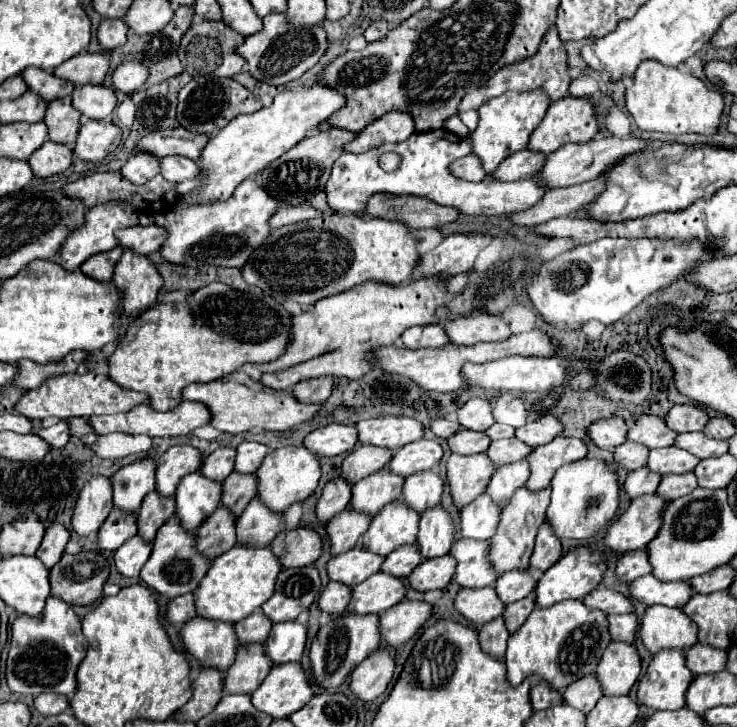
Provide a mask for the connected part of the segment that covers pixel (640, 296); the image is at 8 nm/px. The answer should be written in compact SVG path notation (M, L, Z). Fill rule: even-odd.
M601 238L597 242L577 246L539 268L531 286L527 288L531 302L541 312L541 316L559 330L579 330L589 320L599 320L605 326L621 320L637 304L641 304L649 294L673 284L675 280L689 274L703 258L713 256L713 250L705 248L697 238L693 240L627 240L627 238Z

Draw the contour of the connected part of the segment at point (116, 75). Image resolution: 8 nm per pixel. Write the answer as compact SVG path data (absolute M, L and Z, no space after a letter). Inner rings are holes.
M125 62L111 74L111 84L115 90L119 90L123 94L131 94L143 86L145 76L147 76L147 72L145 72L145 68L141 68L141 64Z

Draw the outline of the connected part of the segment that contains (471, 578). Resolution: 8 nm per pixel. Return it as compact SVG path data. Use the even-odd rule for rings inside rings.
M457 540L453 542L449 556L457 560L457 570L453 580L461 588L485 588L495 584L497 576L493 576L493 570L489 568L489 560L485 560L489 542L481 540Z

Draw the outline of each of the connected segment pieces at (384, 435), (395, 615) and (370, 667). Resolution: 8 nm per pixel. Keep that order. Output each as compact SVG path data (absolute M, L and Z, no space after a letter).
M387 416L357 422L357 434L361 444L397 450L409 442L423 438L423 426L413 418Z
M403 600L379 616L381 640L387 646L399 648L419 632L419 628L429 620L429 616L431 616L429 604Z
M377 650L365 658L349 678L349 690L363 702L371 702L381 696L395 672L395 660L387 650Z

